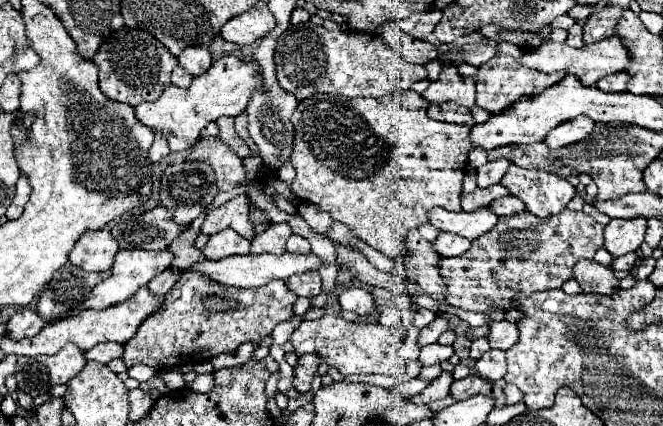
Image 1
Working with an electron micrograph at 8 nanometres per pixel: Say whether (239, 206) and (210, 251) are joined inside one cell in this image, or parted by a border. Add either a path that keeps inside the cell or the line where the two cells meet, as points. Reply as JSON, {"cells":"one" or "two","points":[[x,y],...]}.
{"cells":"two","points":[[209,236],[215,235],[224,229],[232,228],[242,237],[251,240]]}

